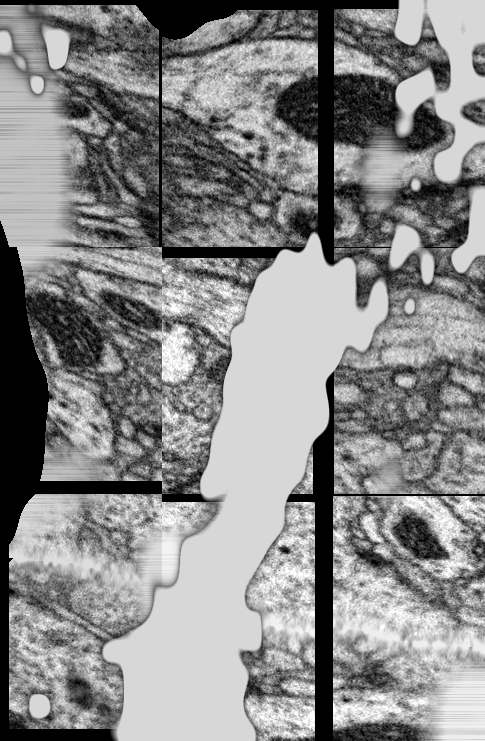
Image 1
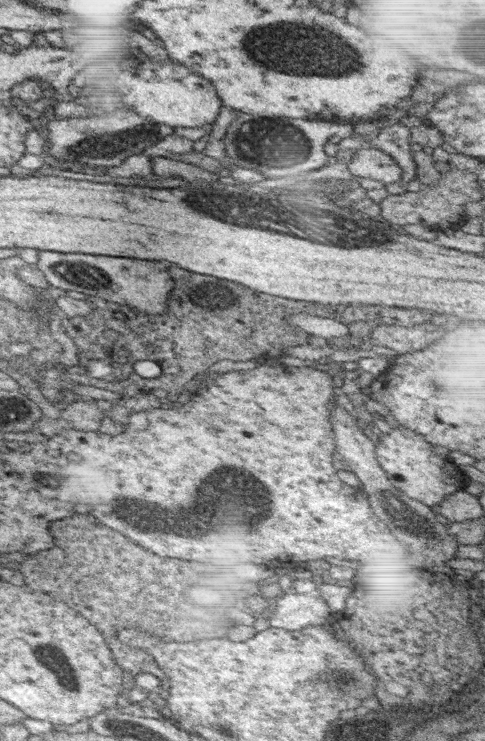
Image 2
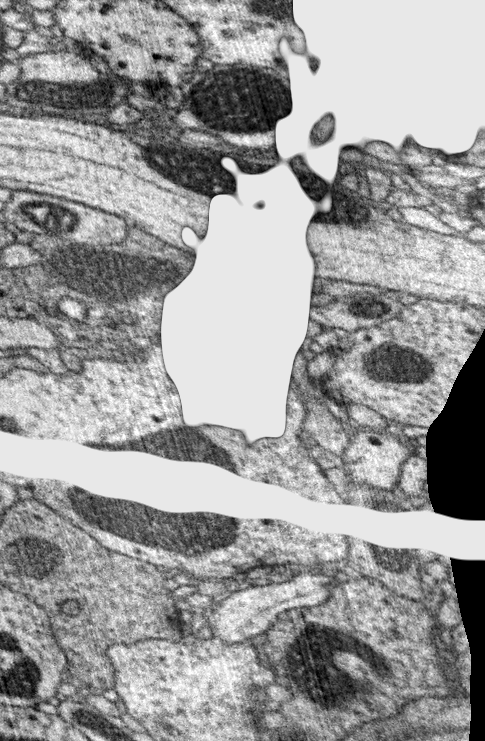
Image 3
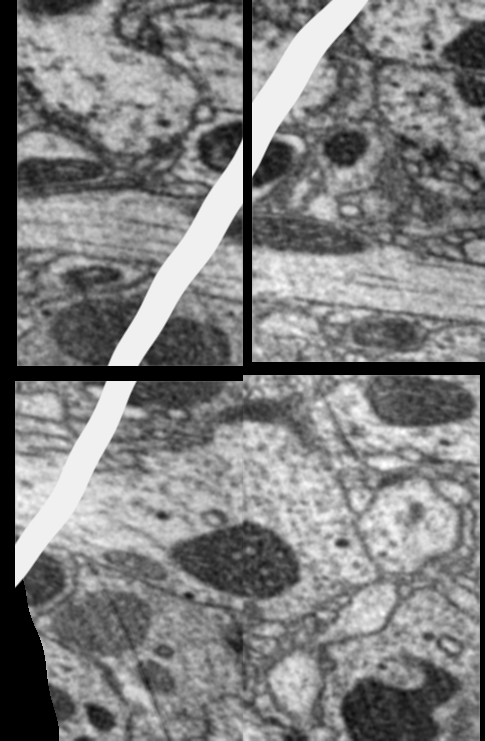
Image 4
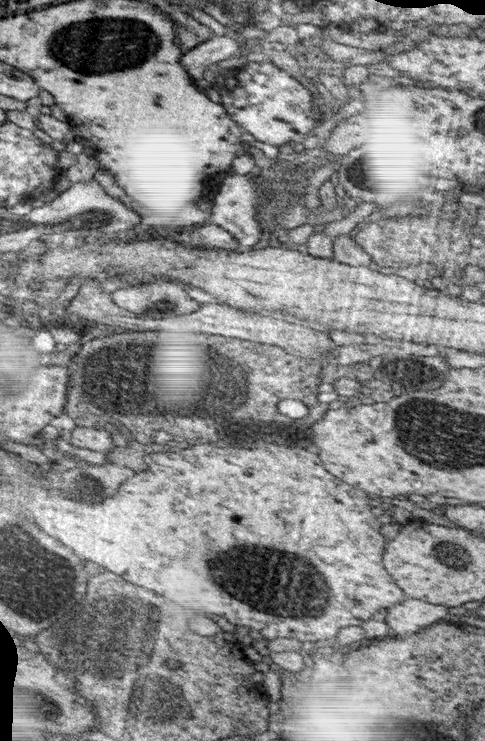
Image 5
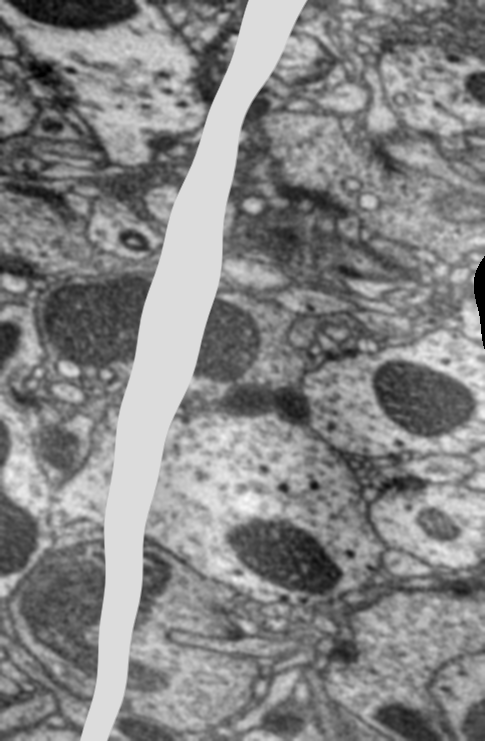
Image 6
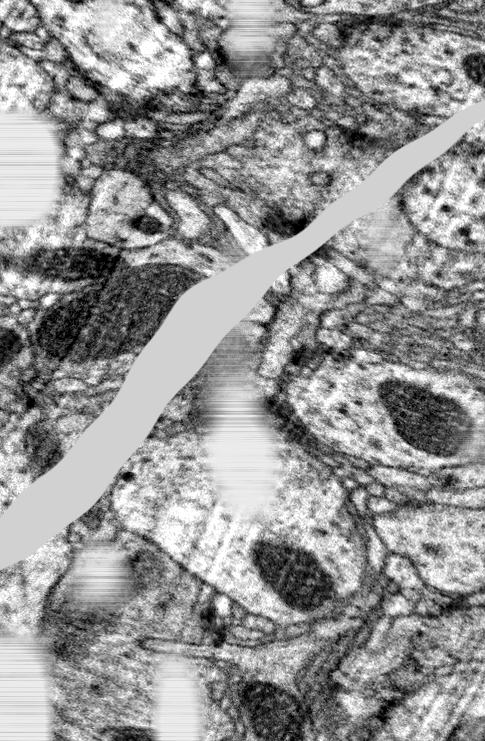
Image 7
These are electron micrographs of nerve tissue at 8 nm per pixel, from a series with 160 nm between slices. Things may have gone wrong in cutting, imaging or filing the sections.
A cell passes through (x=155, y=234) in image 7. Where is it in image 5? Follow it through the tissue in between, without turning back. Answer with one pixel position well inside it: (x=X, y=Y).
(x=158, y=300)

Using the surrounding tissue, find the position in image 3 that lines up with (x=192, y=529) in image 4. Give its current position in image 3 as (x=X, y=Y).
(x=120, y=436)

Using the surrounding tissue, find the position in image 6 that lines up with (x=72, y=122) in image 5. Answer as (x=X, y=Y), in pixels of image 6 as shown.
(x=28, y=64)

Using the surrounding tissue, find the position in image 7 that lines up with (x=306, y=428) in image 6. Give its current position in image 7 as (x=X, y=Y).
(x=301, y=425)

